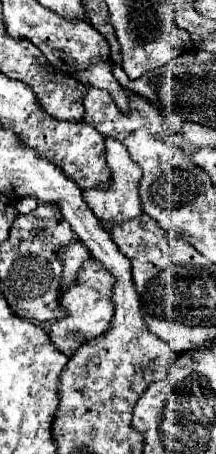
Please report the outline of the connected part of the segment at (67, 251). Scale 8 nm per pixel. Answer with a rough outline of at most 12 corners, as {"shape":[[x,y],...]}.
{"shape":[[81,241],[59,253],[63,261],[61,289],[69,289],[89,251]]}

